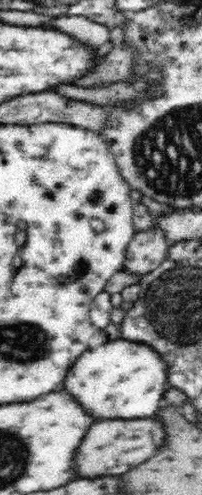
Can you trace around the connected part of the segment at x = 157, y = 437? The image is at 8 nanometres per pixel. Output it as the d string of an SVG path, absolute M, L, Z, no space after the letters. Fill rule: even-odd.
M105 419L91 427L77 455L79 475L83 477L101 477L101 475L125 475L137 463L145 463L167 443L167 433L163 431L163 423L159 419Z

